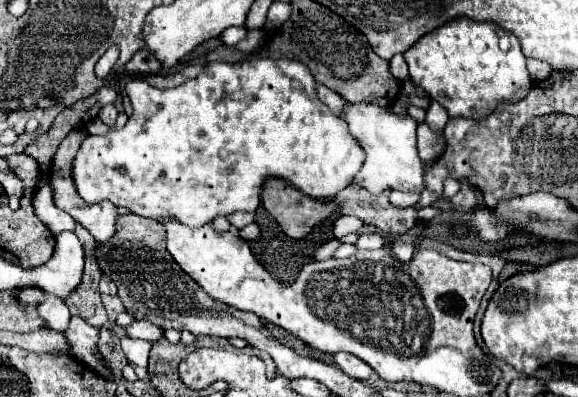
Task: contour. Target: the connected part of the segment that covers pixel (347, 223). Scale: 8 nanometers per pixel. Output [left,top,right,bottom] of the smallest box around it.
[333,216,361,238]

